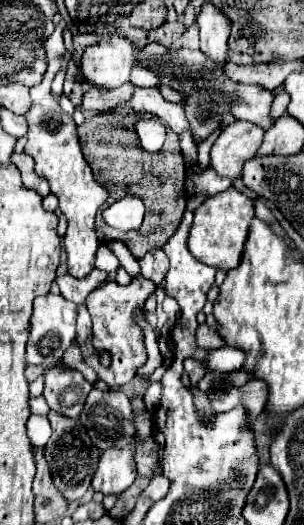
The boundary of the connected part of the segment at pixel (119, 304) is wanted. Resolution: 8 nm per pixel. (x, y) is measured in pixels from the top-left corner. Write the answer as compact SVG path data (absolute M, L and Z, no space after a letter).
M142 275L134 277L130 281L130 285L122 287L116 281L106 281L100 287L96 287L88 299L86 299L86 307L92 315L92 323L94 323L94 331L92 331L92 345L96 351L100 349L108 349L112 353L112 367L104 369L98 361L98 355L92 355L88 359L88 365L98 373L98 379L102 379L104 383L108 383L110 387L120 387L128 381L134 379L136 369L144 363L144 333L140 329L140 325L134 323L132 313L138 309L138 299L148 299L150 295L154 295L158 289L156 283L144 279Z

